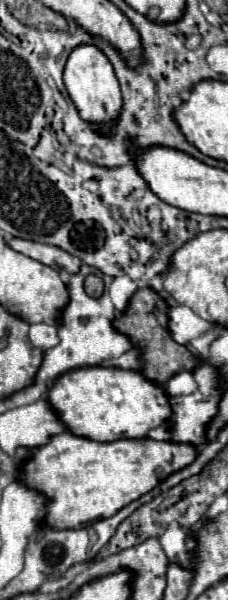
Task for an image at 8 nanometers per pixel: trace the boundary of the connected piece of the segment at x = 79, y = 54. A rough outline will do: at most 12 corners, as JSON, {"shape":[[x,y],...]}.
{"shape":[[93,45],[67,59],[79,117],[109,135],[121,115],[117,77]]}

